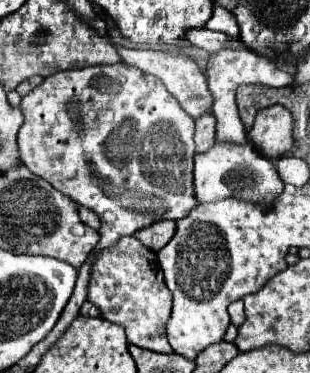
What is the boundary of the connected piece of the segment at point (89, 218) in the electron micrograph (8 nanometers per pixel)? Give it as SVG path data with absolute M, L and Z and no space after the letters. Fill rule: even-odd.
M77 206L79 208L79 216L81 216L81 220L89 226L89 228L93 228L93 230L99 230L99 226L101 226L101 222L99 222L99 218L97 218L97 214L95 212L91 212L89 208L85 208L85 206Z

